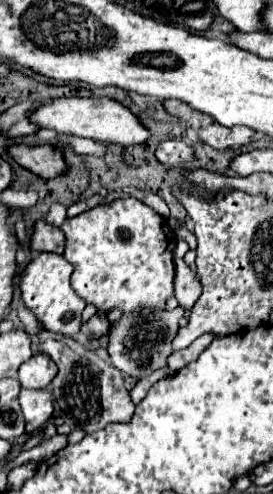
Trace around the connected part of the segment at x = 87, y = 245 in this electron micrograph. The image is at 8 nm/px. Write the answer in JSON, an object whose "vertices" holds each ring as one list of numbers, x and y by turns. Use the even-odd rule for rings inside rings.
{"vertices":[[128,197,128,199,118,199,118,201,112,201,110,205,100,205,100,207,94,207,78,217,72,217,72,219,66,219,60,227,66,235,66,251,64,251,64,257,66,261,70,261,74,265,74,273,72,273,72,289,86,301,86,303,92,303,96,305,98,313,106,313,108,309,112,307,120,307,122,311,134,311,134,309,144,309,144,307,154,307,154,309,164,309,166,305,166,299,174,295,174,261,172,261,172,253,174,253,174,247,176,247,176,235,174,231,168,227,166,219,160,217,154,209,150,209,148,205,144,205,142,201,134,199,134,197]]}

